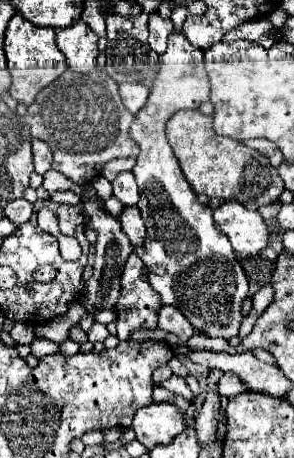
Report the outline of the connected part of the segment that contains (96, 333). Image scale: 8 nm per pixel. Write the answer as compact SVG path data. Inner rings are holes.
M94 323L92 329L88 331L88 339L90 339L92 343L104 341L106 337L108 337L108 329L106 329L106 325L102 325L102 323Z

